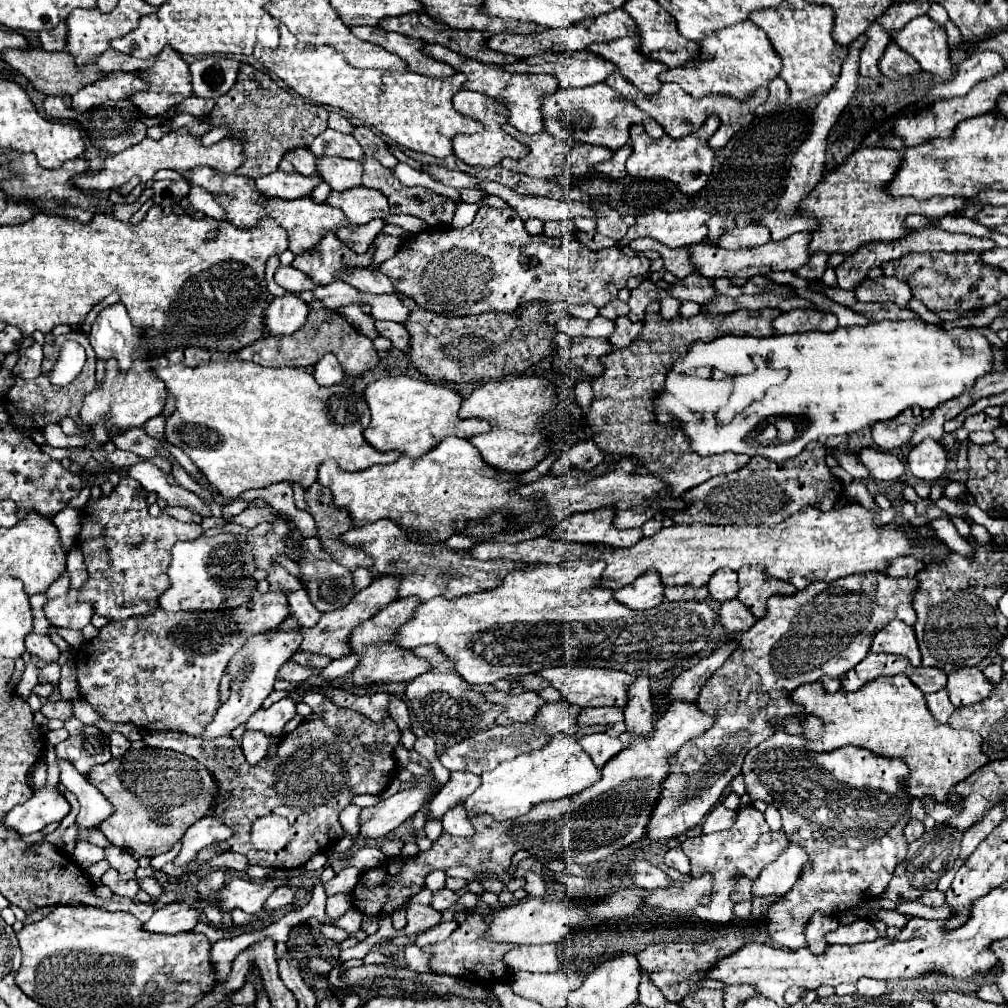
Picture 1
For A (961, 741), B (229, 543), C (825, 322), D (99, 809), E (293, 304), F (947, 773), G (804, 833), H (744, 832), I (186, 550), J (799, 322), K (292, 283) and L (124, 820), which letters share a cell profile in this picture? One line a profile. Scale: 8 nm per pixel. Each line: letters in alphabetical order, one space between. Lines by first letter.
A F
B I
C J
D
E
G
H
K
L

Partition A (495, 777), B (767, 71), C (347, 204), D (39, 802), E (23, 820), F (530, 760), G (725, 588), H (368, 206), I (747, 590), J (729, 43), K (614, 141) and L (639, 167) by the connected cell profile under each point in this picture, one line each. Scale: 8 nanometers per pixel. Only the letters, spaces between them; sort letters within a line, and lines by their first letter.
A F
B J
C H
D E
G
I
K
L

